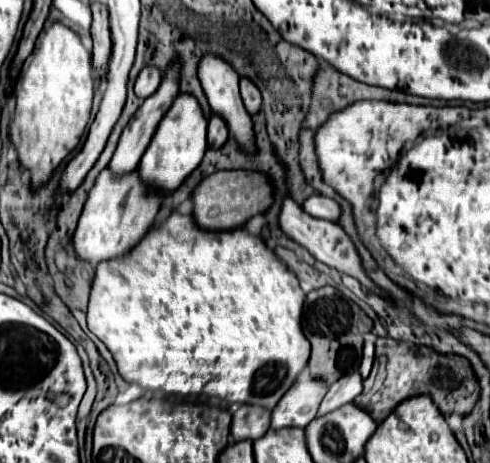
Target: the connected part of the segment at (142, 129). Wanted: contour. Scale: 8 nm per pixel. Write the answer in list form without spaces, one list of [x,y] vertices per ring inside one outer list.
[[[172,66],[172,68],[162,76],[160,88],[158,88],[150,98],[146,98],[146,100],[142,102],[142,106],[140,106],[140,108],[136,110],[136,114],[132,116],[132,120],[126,124],[126,128],[124,128],[120,140],[118,140],[118,148],[116,148],[116,152],[114,152],[114,156],[112,156],[110,164],[108,164],[108,170],[110,170],[114,176],[126,176],[126,174],[130,174],[130,172],[134,172],[134,170],[138,168],[138,162],[140,162],[140,158],[142,158],[142,154],[144,154],[144,150],[146,150],[146,146],[148,146],[148,142],[150,142],[150,138],[152,138],[158,122],[160,122],[160,118],[164,116],[166,108],[170,108],[172,98],[174,98],[176,94],[178,94],[178,66]]]

